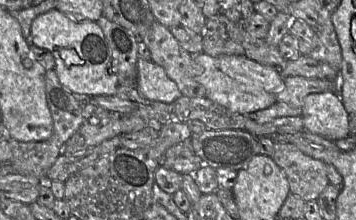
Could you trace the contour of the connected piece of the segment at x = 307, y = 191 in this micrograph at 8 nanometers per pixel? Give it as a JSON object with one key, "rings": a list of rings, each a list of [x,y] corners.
{"rings":[[[275,142],[271,158],[285,173],[290,194],[298,196],[305,202],[316,201],[329,184],[326,164],[321,160],[307,156],[292,143]]]}

